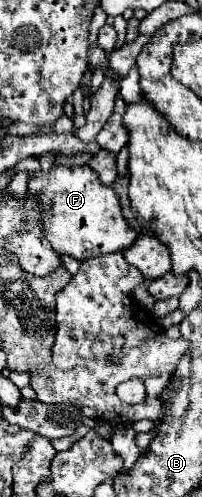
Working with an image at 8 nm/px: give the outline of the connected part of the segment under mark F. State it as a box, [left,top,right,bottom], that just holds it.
[29,166,137,262]

